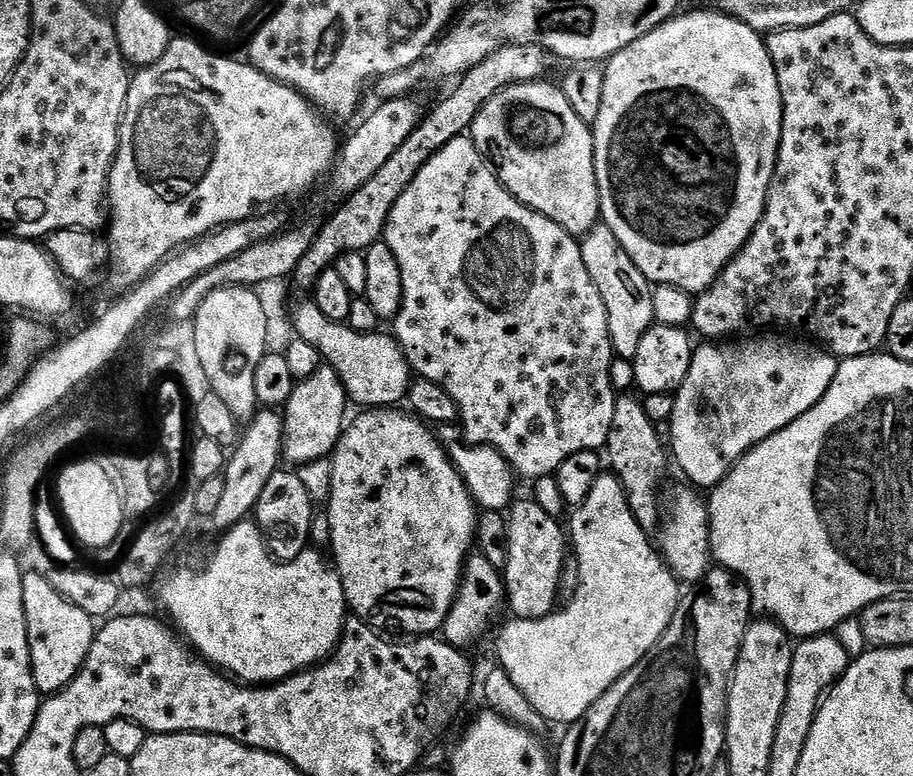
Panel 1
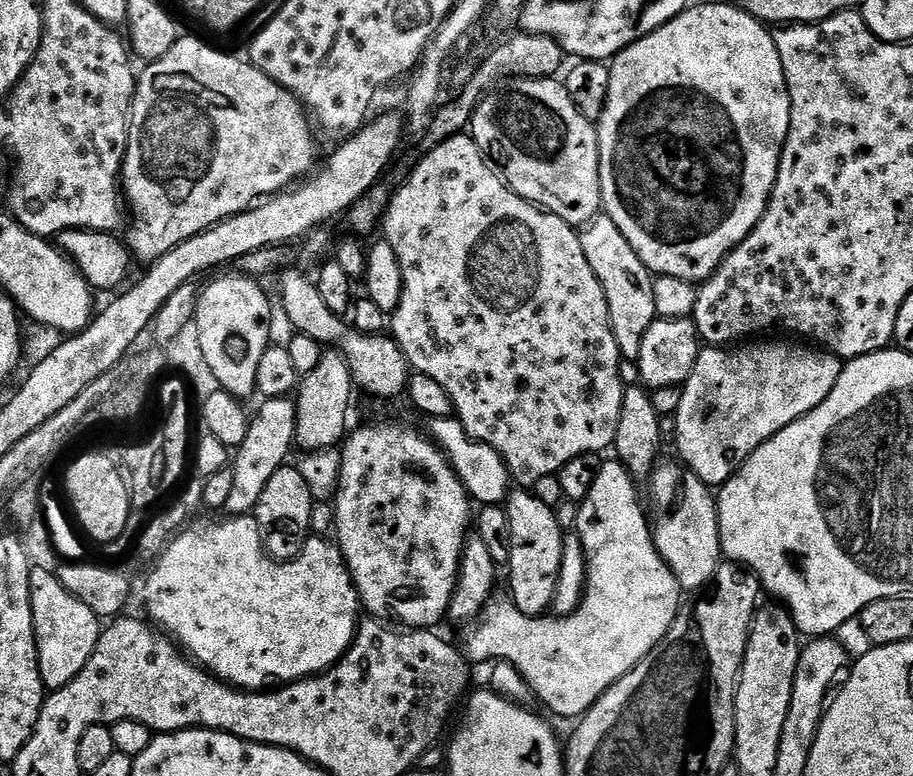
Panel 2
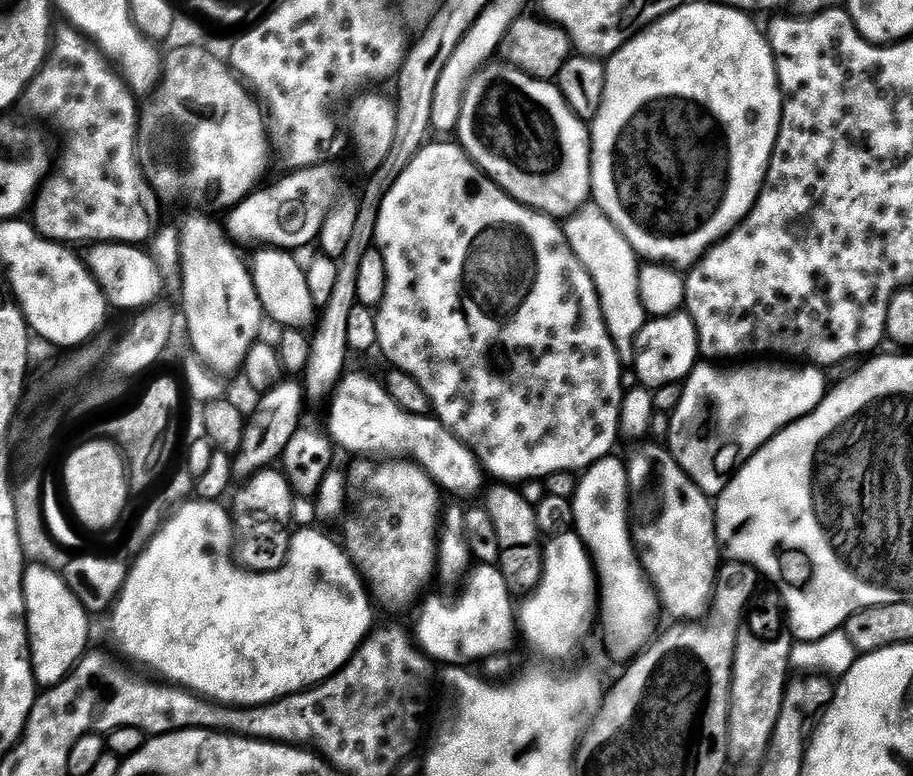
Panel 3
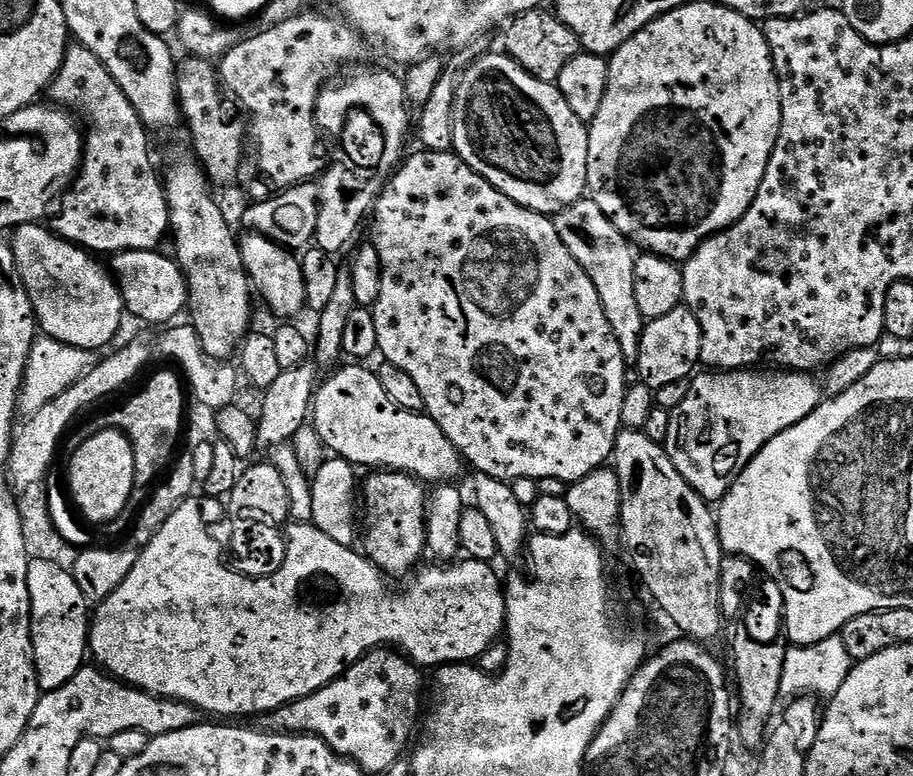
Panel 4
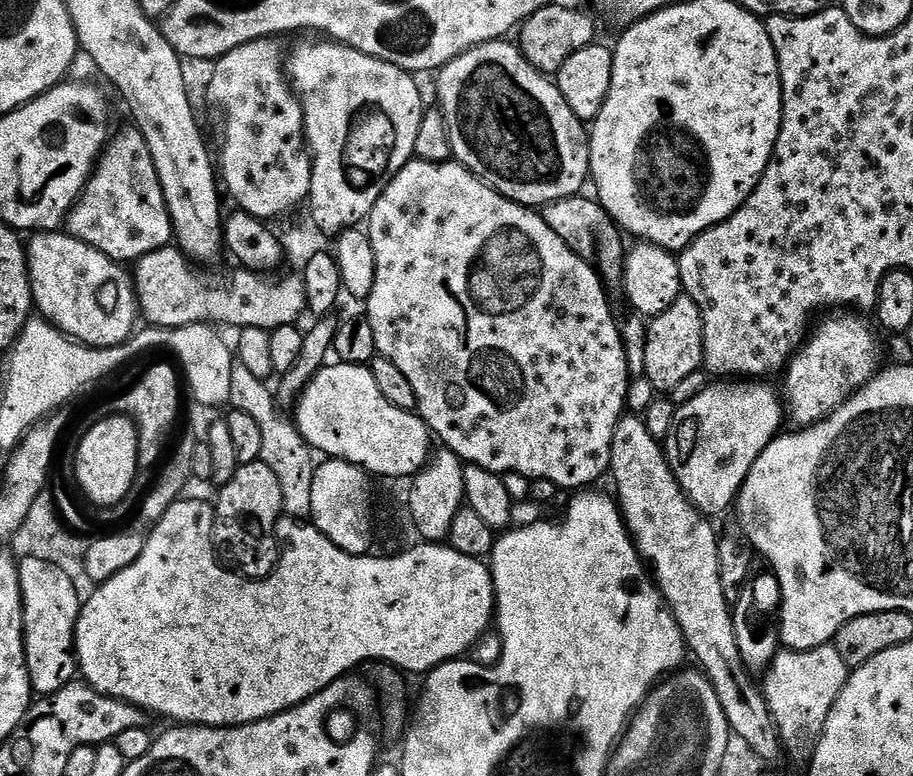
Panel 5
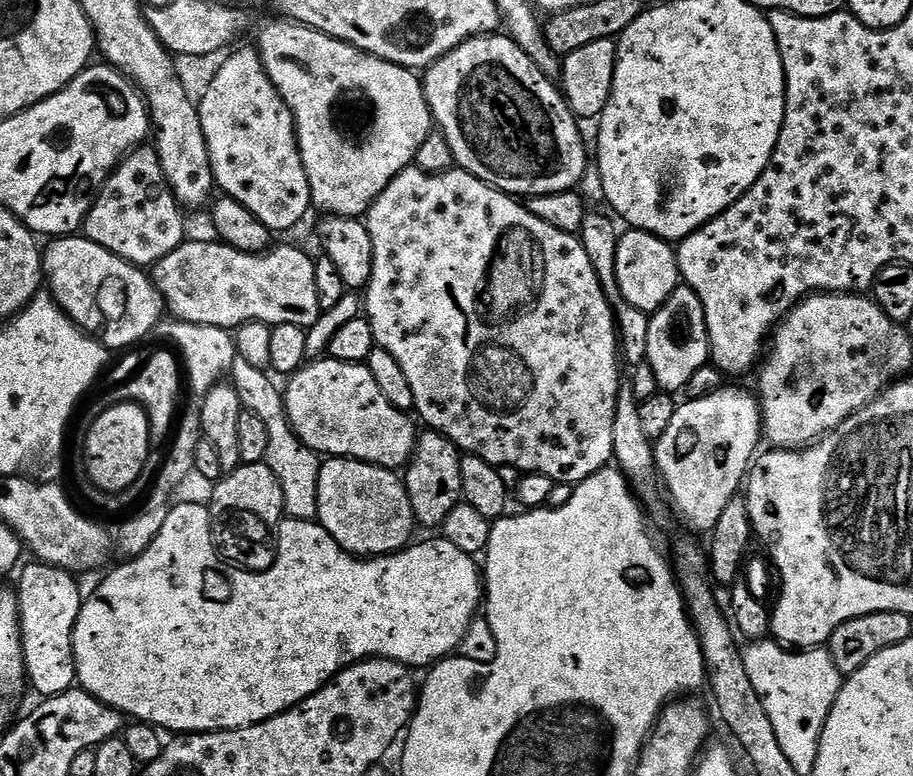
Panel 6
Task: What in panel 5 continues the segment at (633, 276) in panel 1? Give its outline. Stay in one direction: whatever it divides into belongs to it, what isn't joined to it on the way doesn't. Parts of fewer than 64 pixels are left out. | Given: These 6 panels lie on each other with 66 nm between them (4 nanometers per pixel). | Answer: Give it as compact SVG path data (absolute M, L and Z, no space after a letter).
M584 194L567 196L552 204L543 205L542 215L546 226L550 226L550 230L554 230L554 234L558 234L558 238L562 238L562 242L569 244L579 256L591 257L591 252L596 248L597 254L600 255L598 271L609 285L619 285L623 281L626 244L620 241L621 229L612 223L612 217L604 211L599 202L592 198L587 200Z

